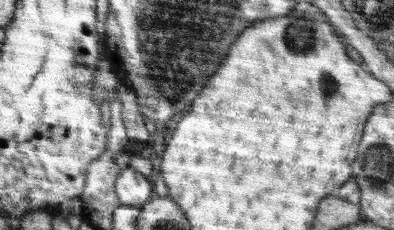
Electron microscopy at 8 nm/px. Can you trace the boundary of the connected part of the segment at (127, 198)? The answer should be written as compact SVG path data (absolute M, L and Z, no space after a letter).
M134 168L122 169L115 182L115 192L121 205L141 207L154 194L152 177L136 172Z

